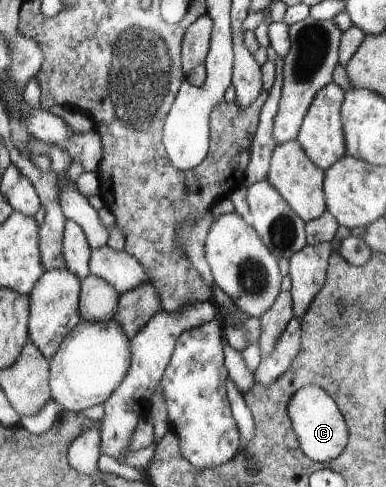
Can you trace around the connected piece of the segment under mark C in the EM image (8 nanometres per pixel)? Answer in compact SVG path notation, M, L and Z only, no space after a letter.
M308 383L300 387L286 405L288 418L299 439L302 451L306 457L315 462L329 462L336 459L346 447L349 433L343 415L336 402L319 384Z

